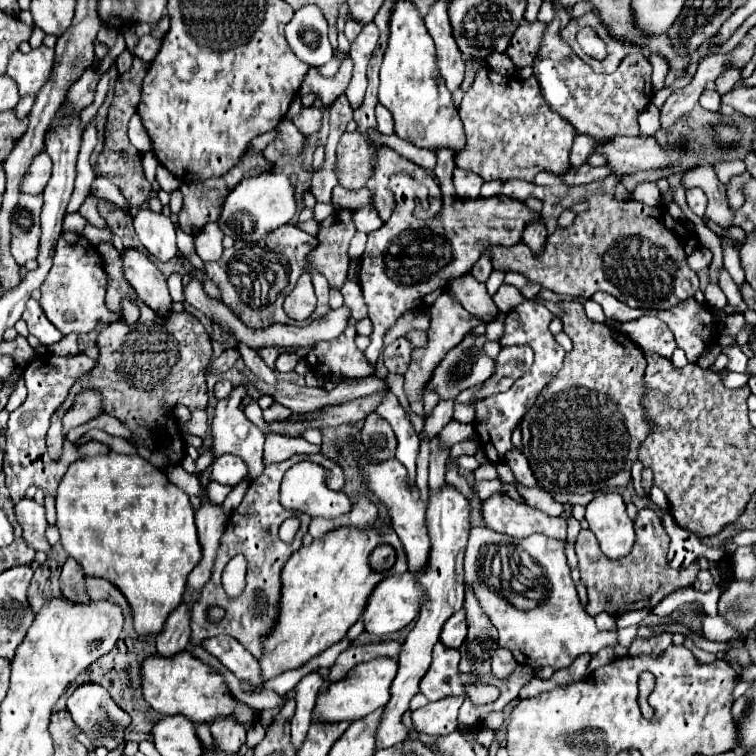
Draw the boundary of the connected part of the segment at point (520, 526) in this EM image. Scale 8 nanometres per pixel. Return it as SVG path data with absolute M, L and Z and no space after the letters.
M493 495L483 501L483 519L489 529L507 533L515 539L525 539L533 533L543 533L553 539L567 539L567 523L561 517L549 517L509 495Z

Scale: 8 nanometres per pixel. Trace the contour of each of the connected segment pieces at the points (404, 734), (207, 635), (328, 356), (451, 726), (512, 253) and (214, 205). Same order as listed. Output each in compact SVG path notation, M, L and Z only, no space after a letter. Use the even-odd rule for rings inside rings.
M445 483L439 491L429 489L429 503L427 503L427 521L429 521L429 535L431 535L431 557L429 565L423 573L419 573L419 583L429 593L429 601L423 605L423 611L409 633L407 641L399 653L399 673L391 685L391 701L385 705L381 723L375 733L375 749L387 749L397 743L403 743L409 737L409 729L403 723L403 715L409 709L409 701L419 693L419 681L427 673L431 665L431 651L433 645L439 641L441 627L445 621L463 607L465 595L465 581L463 581L463 557L465 547L471 531L471 511L467 499L449 483Z
M317 453L317 455L293 455L287 461L267 465L263 469L263 473L253 479L247 495L241 501L241 505L233 511L233 515L227 521L227 529L225 529L225 533L219 541L215 567L211 571L211 579L207 581L207 587L203 587L201 597L193 607L191 637L189 637L191 645L201 645L205 639L211 639L211 637L217 637L217 635L229 635L229 637L237 639L255 659L261 659L261 655L263 655L263 643L261 641L263 641L263 637L267 637L273 631L273 627L279 619L279 603L281 603L281 587L283 587L281 585L281 569L287 563L287 559L291 557L291 553L295 553L301 547L301 539L307 533L307 527L309 527L309 521L311 521L309 515L297 515L297 513L291 513L291 511L283 511L283 507L279 503L281 479L283 479L285 471L289 467L293 467L295 463L299 463L299 461L313 461L313 463L321 465L327 471L327 487L333 489L333 491L341 491L341 487L343 487L343 469L337 463L333 463L331 459L323 457L321 453ZM289 517L297 517L301 527L299 527L299 531L297 531L297 535L291 543L283 543L279 539L277 531L279 531L281 523ZM239 553L245 555L245 559L247 559L247 587L239 597L231 599L223 591L221 573L223 573L225 565ZM211 607L225 609L225 617L219 623L209 621L207 613L209 613Z
M347 327L333 341L319 341L313 347L317 365L327 369L325 373L349 377L369 377L375 373L375 367L365 359L365 355L355 347L355 327Z
M441 699L427 703L425 707L411 713L413 729L425 735L447 735L457 729L457 711L463 699Z
M595 193L589 199L591 209L587 213L581 213L575 217L575 221L569 227L557 227L553 235L547 239L547 247L543 255L533 257L531 249L523 243L507 249L507 247L491 247L491 263L497 271L513 271L525 275L531 283L539 283L545 289L551 289L559 295L569 295L575 299L591 299L593 293L605 291L619 299L621 303L629 307L639 309L667 309L675 307L687 297L693 297L699 289L699 279L695 271L687 267L687 253L681 243L681 239L669 231L661 217L665 213L663 207L649 207L639 201L615 201L613 197L607 197L605 193Z
M225 177L183 183L179 187L183 193L183 209L179 213L181 231L197 235L205 223L219 219L219 195L223 195L227 187L229 179Z

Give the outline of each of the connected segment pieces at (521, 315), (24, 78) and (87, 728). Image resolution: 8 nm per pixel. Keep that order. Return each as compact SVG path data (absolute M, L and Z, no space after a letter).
M523 301L513 311L509 311L507 317L505 317L505 331L503 331L503 337L500 338L500 346L525 343L535 351L535 361L533 361L531 369L511 385L509 391L499 393L499 395L491 395L491 397L487 397L487 399L483 399L475 405L475 411L477 411L477 437L481 439L481 449L483 449L485 457L491 463L501 463L503 461L505 453L513 447L511 445L513 429L521 423L525 413L537 401L541 389L557 375L557 371L563 365L565 351L563 351L561 345L555 343L555 339L549 331L549 321L551 319L553 319L553 315L549 313L549 309L543 303L537 303L537 301Z
M41 45L39 49L31 49L27 55L17 51L11 55L7 65L7 75L15 79L19 87L19 95L37 95L43 83L47 83L53 69L53 49Z
M87 683L87 685L81 685L79 689L75 689L75 693L67 701L67 709L69 709L75 725L79 727L79 731L83 731L95 747L107 747L109 751L113 751L125 741L123 733L131 725L131 717L115 705L111 695L101 685Z

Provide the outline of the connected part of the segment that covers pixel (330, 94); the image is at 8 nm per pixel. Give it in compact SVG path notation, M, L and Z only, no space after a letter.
M345 59L345 61L341 63L337 75L331 77L331 79L321 77L315 67L309 67L307 77L305 77L303 83L301 83L301 91L299 91L299 93L305 95L305 93L313 91L313 93L319 95L319 99L321 99L325 105L331 105L339 95L345 93L347 85L349 85L349 81L351 81L351 69L353 69L353 65L347 63L347 61L349 61L349 59Z

